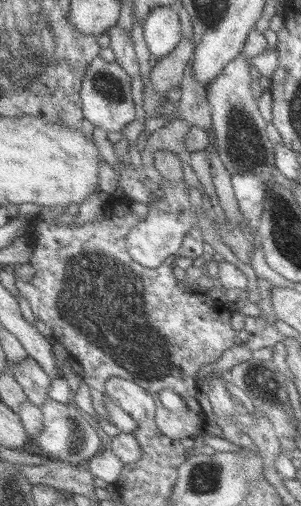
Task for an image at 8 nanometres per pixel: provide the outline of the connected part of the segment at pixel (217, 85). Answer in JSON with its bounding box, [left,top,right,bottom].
[205,52,275,176]

